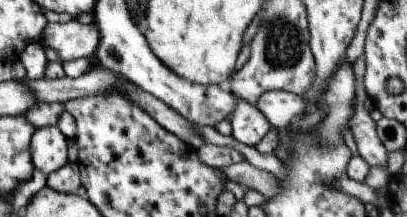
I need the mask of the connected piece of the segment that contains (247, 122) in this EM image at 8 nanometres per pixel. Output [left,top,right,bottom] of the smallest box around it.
[229,97,272,147]

